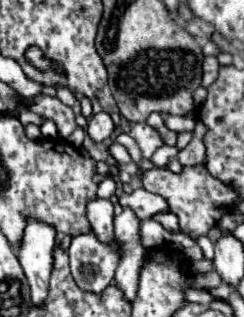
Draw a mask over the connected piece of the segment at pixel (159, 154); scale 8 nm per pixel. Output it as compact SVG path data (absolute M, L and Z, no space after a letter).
M163 145L163 147L159 147L157 151L155 151L155 155L151 157L151 161L157 165L157 167L167 167L167 163L173 159L173 157L177 157L177 147L171 147L171 145Z

